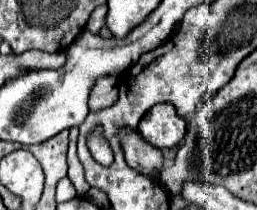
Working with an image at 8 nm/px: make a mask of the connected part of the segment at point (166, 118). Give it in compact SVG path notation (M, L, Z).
M168 103L154 105L138 125L138 133L144 141L152 143L158 149L174 147L182 141L186 133L186 121L178 117L176 109Z

